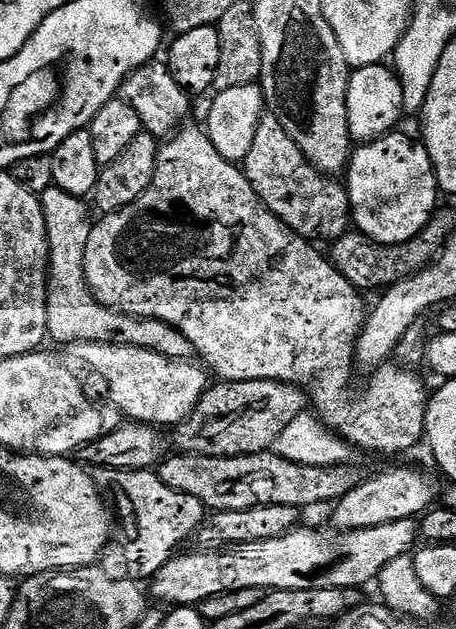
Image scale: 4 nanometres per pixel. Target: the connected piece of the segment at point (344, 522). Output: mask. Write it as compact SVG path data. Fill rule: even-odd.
M393 467L390 471L381 471L378 475L371 476L370 479L369 476L362 478L359 486L348 491L343 498L336 500L332 508L334 511L331 523L338 532L348 533L364 527L374 527L404 519L417 519L424 516L438 499L439 487L437 491L436 485L428 483L415 468Z

